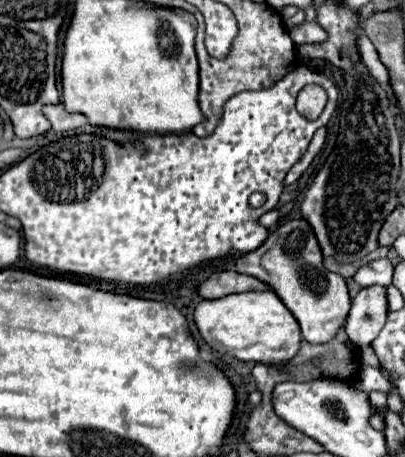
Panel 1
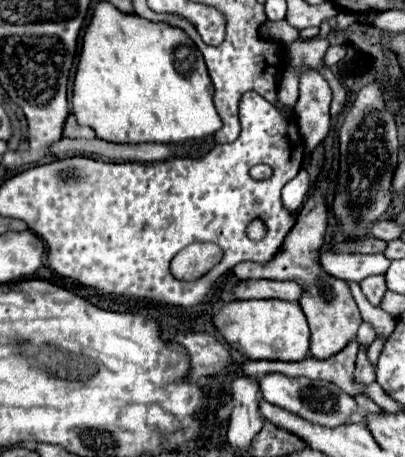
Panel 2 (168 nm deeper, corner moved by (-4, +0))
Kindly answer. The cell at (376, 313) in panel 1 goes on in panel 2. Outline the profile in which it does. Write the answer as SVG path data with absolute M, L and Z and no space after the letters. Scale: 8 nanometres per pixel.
M368 276L360 282L360 288L362 288L364 296L368 298L368 302L374 306L380 306L380 302L388 290L384 276Z

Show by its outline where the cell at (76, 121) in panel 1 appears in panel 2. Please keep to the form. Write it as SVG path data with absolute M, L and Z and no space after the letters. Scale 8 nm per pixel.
M70 114L68 120L66 120L66 124L64 124L64 136L68 136L68 138L94 138L96 134L94 134L92 128L80 126L76 122L76 118Z

